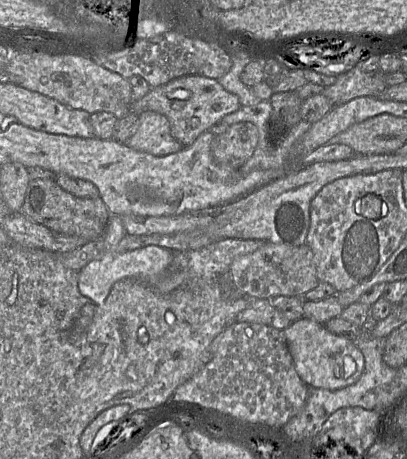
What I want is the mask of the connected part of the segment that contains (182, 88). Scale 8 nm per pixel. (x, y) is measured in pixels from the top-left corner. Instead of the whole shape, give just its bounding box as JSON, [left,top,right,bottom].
[132,75,240,147]

